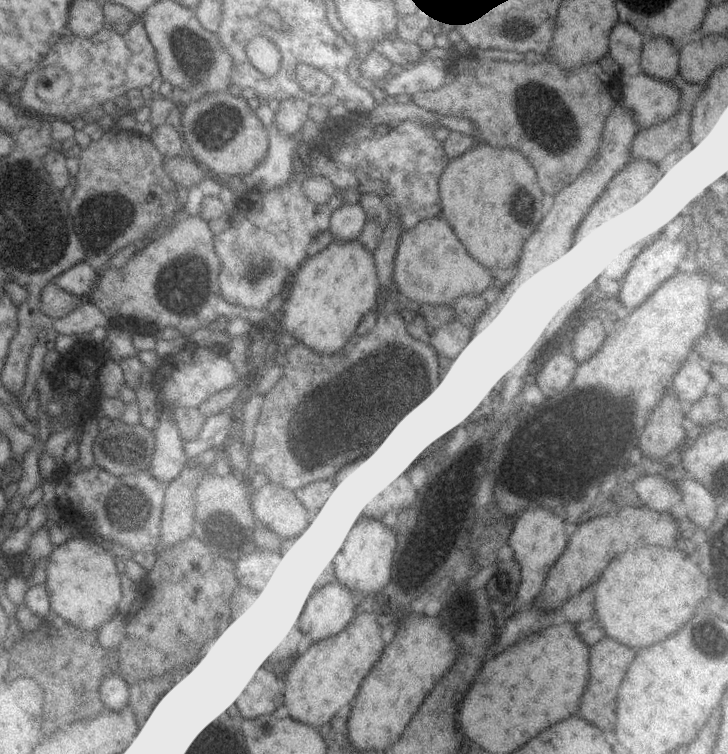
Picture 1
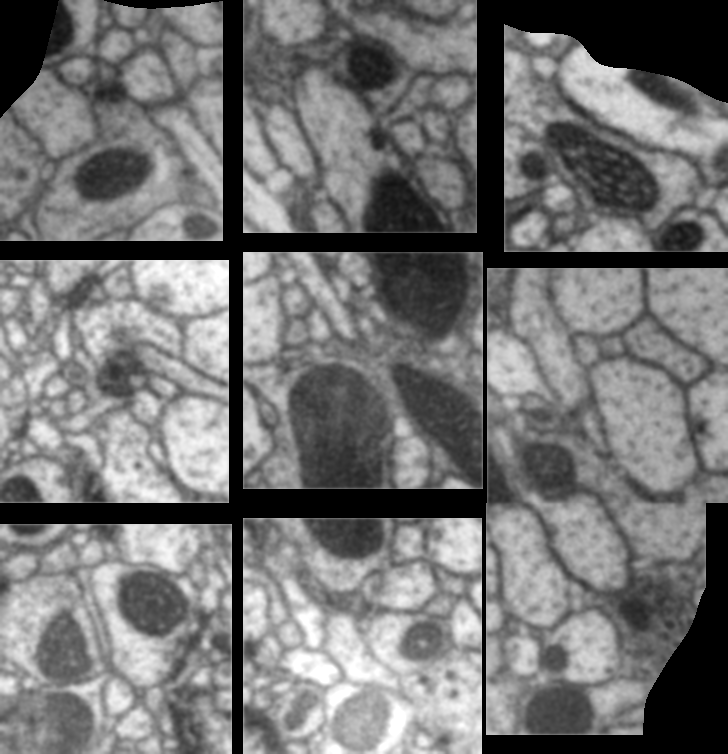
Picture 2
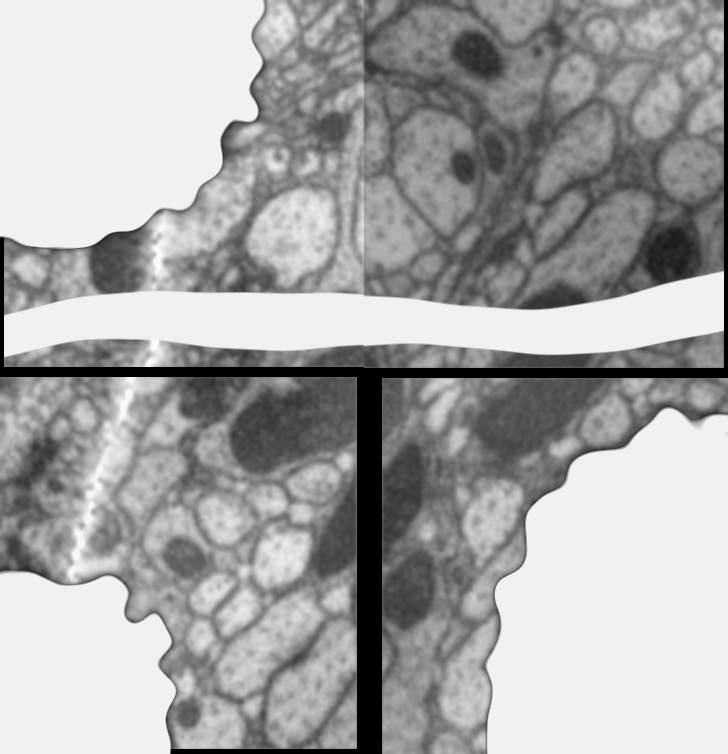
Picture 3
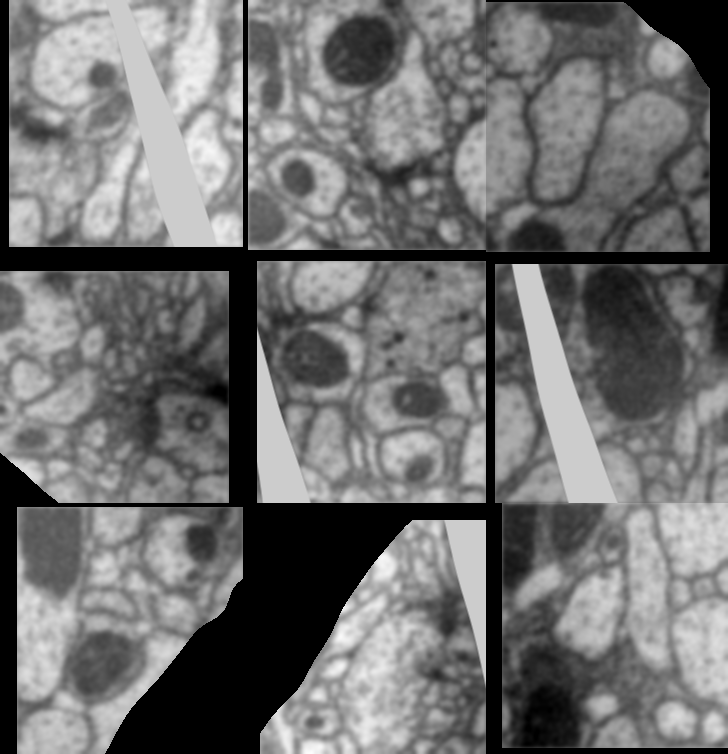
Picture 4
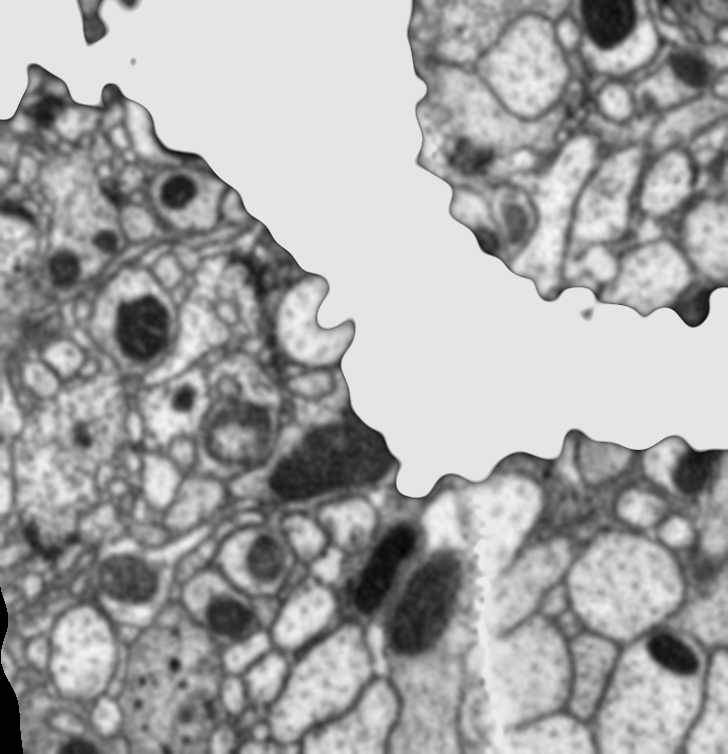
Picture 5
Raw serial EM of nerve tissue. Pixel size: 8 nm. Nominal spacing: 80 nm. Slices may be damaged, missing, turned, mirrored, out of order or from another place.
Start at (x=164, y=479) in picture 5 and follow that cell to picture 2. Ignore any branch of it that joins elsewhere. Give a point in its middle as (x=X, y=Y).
(x=315, y=667)

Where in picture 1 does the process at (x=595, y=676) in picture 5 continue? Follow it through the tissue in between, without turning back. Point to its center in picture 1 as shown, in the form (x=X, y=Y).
(x=608, y=660)

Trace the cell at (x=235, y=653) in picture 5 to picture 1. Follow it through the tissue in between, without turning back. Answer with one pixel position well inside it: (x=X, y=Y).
(x=256, y=571)

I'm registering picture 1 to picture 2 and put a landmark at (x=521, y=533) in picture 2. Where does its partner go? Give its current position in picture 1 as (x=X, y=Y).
(x=367, y=648)

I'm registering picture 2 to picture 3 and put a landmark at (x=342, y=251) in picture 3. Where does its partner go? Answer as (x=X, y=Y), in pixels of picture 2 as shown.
(x=249, y=377)

